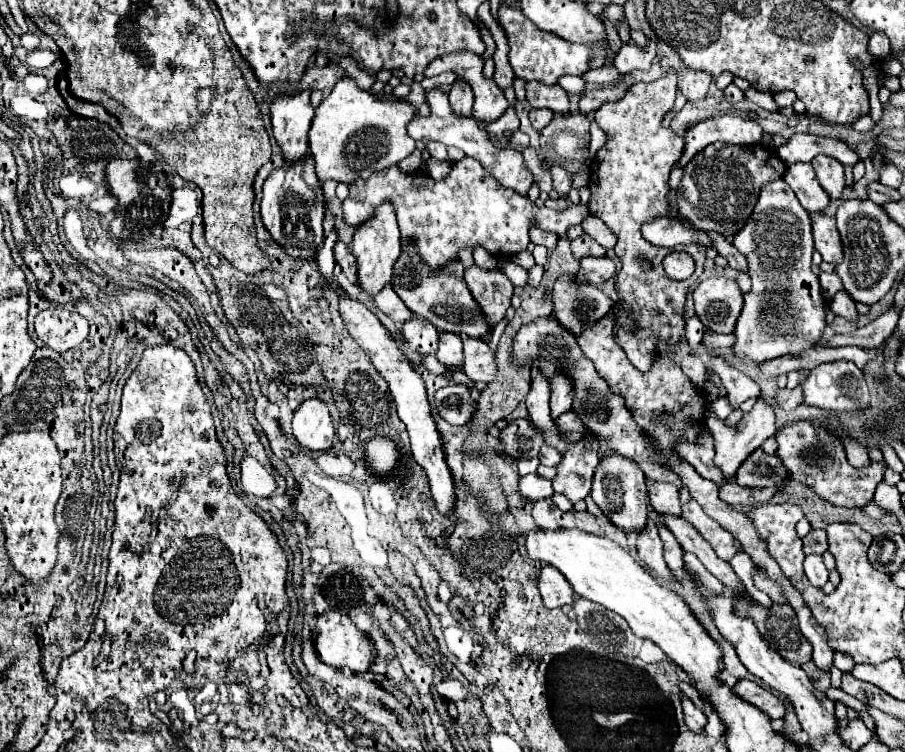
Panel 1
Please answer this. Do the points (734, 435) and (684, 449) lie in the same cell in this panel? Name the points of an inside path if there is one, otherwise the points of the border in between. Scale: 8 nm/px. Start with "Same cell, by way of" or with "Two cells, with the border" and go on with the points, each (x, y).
Two cells, with the border (710, 433), (712, 433), (713, 435), (715, 447), (714, 463), (716, 464), (716, 467), (719, 467), (720, 471), (723, 472), (725, 480)

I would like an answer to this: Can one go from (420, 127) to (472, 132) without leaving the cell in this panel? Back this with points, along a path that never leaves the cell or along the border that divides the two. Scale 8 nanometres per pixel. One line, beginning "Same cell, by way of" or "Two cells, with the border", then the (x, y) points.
Same cell, by way of (444, 132)

